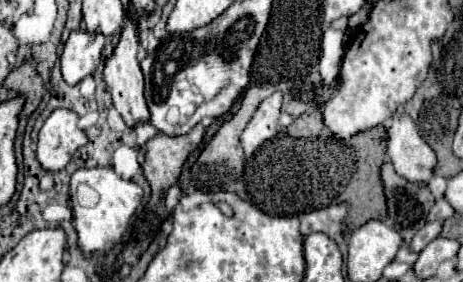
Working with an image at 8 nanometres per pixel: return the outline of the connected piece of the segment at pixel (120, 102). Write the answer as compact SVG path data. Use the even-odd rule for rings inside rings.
M127 20L121 32L121 40L113 52L111 58L107 58L105 62L105 84L107 84L107 92L113 98L113 106L117 108L117 112L123 116L125 124L129 128L137 128L139 124L149 122L149 108L143 96L143 74L141 74L141 66L137 60L137 48L139 48L139 38L135 36L135 28L133 22Z

